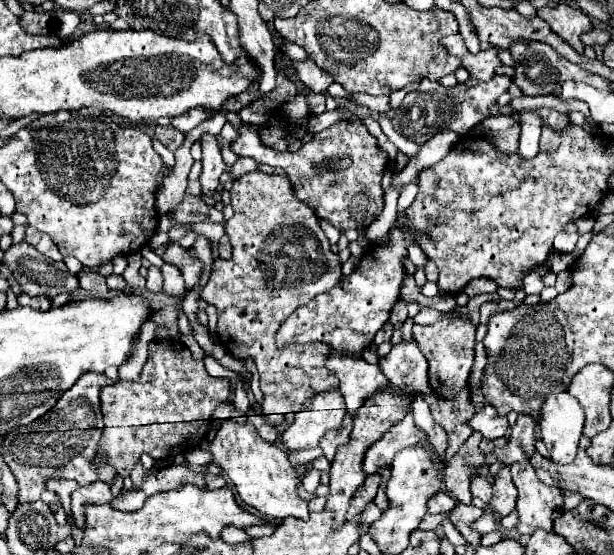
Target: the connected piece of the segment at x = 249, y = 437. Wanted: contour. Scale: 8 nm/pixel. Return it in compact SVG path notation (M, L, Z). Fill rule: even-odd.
M223 421L215 439L209 443L203 441L201 449L213 453L213 461L221 465L223 473L233 483L241 501L263 513L267 519L281 521L285 517L309 517L307 501L303 501L297 493L297 487L301 485L297 467L291 465L289 455L283 449L277 449L267 441L261 441L251 423L239 425L233 421Z

